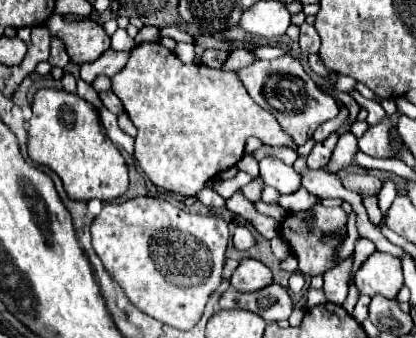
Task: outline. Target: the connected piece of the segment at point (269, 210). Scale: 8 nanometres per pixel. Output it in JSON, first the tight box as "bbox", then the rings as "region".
{"bbox":[255,201,287,223],"region":[[[257,201],[255,207],[257,207],[257,211],[261,211],[263,215],[273,217],[277,223],[283,223],[283,221],[285,221],[287,211],[283,211],[279,205],[267,205],[267,203],[263,203],[263,201]]]}

